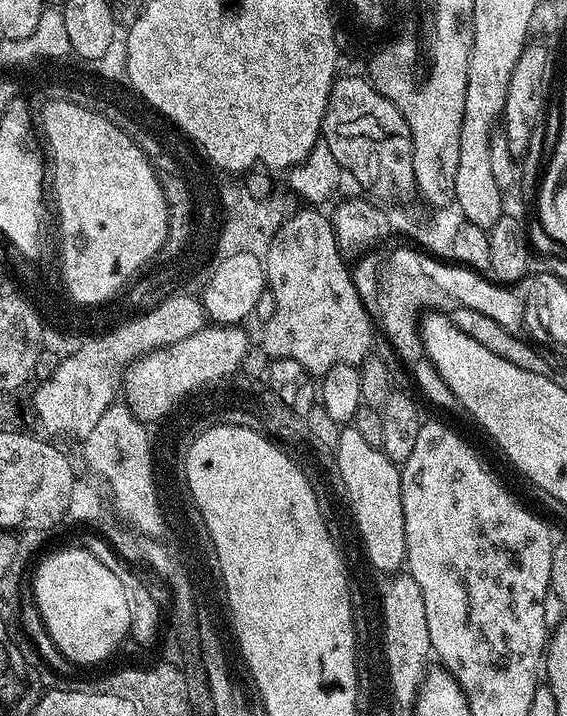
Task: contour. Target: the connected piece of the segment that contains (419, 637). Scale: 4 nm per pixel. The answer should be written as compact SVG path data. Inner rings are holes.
M412 577L392 578L385 604L381 608L388 616L388 623L384 626L386 634L383 638L382 652L386 657L388 678L396 676L396 685L390 688L390 692L394 700L408 700L408 696L416 696L416 689L419 688L430 664L428 656L430 660L432 652L430 630L426 630L426 605L422 602L422 590L418 590L418 582L414 582Z

